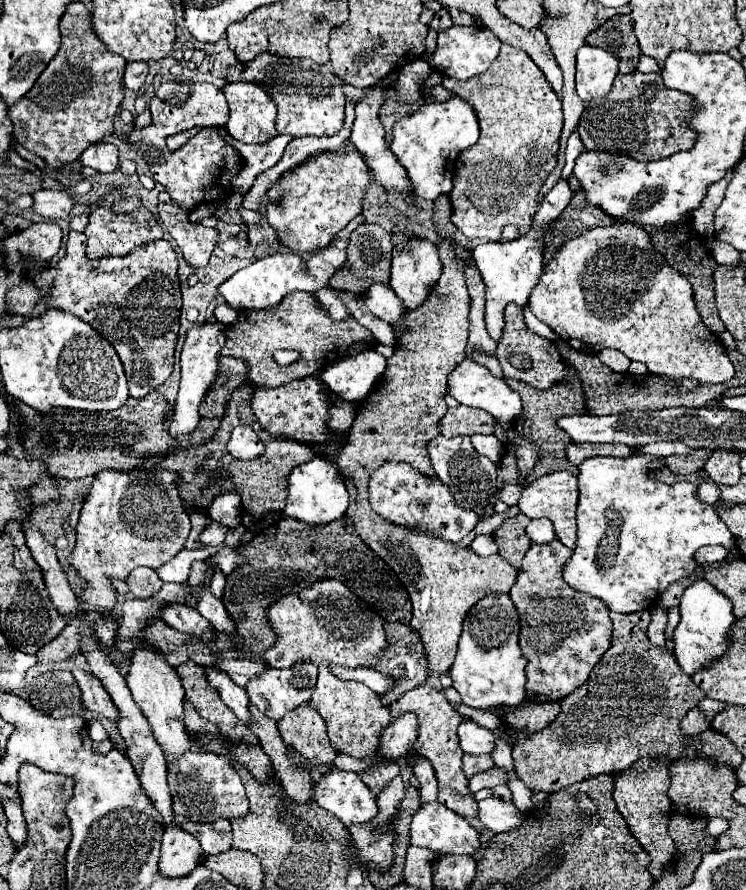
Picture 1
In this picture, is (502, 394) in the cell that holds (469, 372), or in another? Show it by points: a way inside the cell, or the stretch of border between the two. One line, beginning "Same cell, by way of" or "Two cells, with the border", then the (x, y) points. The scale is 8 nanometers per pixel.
Same cell, by way of (485, 382)

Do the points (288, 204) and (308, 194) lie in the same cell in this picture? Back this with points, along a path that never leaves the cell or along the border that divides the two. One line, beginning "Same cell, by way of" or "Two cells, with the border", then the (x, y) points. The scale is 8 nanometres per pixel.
Same cell, by way of (292, 211)

